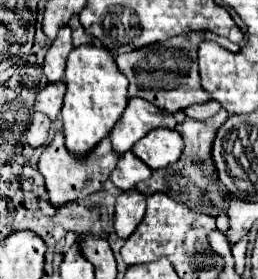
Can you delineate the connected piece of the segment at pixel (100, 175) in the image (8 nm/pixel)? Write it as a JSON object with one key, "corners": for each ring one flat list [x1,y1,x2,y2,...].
{"corners":[[58,133,52,141,52,145,44,147,40,161,38,161,38,171,44,175,46,181,46,191,48,191,48,199,54,207,62,207,70,201,78,201,84,199,96,191,100,191,104,187,104,183,108,181,110,173,114,171,116,163,118,163,120,155,114,151,112,141,104,139,104,143,100,143,100,147,96,147,96,151,92,151,92,155,88,155,88,159,84,159,84,163,80,163,78,159,72,159,72,155,68,155,68,149,64,145,64,135]]}

